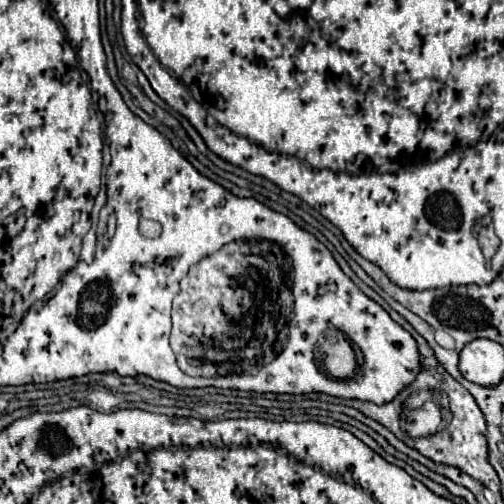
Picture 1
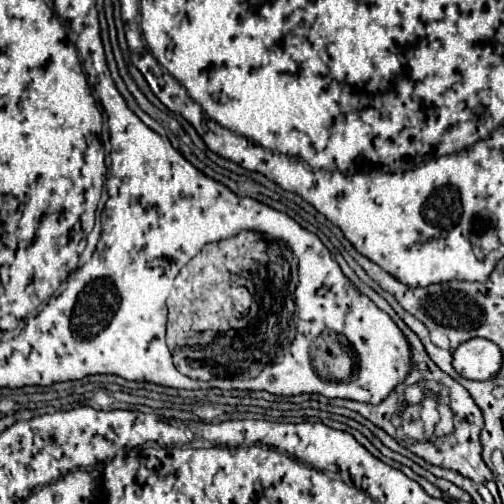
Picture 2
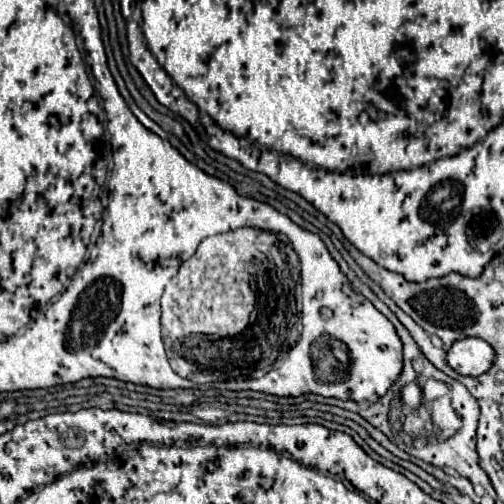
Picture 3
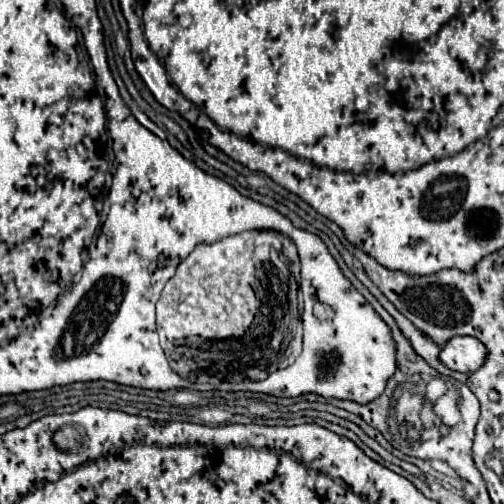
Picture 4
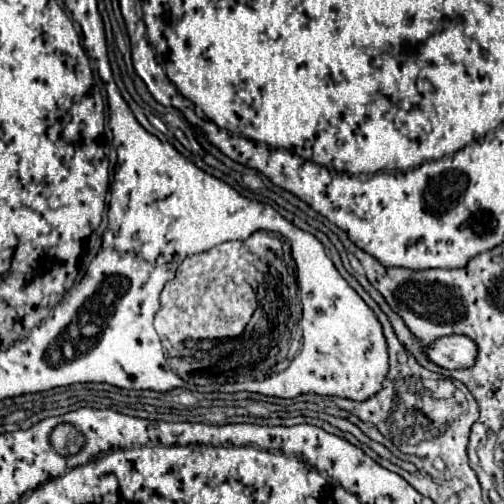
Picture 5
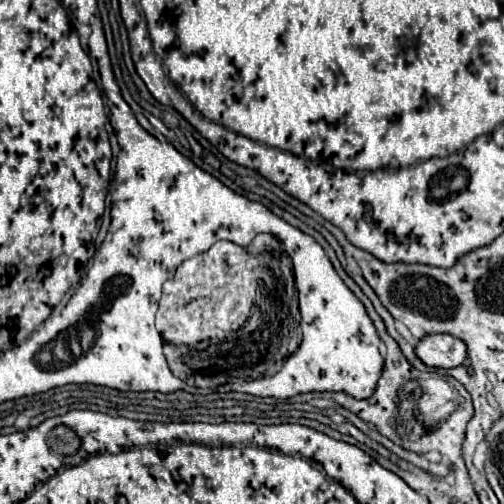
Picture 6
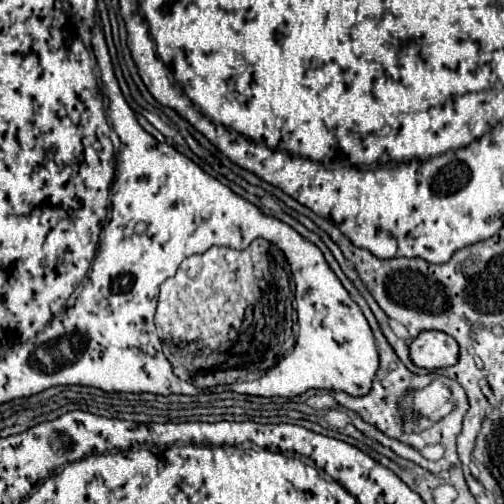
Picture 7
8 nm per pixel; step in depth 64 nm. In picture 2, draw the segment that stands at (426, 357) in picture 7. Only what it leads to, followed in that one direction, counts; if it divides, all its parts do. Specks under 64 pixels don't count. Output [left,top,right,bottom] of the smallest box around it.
[452,338,500,380]

